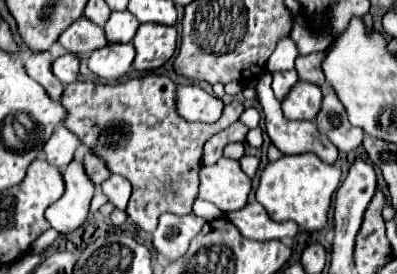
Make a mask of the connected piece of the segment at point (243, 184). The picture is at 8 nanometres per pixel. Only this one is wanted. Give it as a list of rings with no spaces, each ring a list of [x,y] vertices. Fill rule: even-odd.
[[[221,157],[211,167],[201,167],[199,199],[211,201],[223,213],[237,211],[247,203],[251,179],[241,171],[239,161]]]

